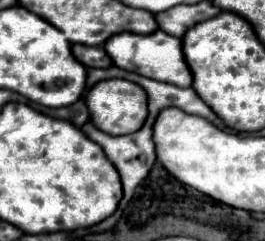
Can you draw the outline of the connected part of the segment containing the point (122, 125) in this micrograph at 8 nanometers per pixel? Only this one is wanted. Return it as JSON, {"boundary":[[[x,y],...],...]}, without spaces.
{"boundary":[[[106,79],[96,83],[86,97],[86,105],[90,111],[92,123],[108,135],[130,135],[132,131],[138,131],[140,123],[144,123],[144,119],[148,117],[146,91],[140,85],[124,81],[124,79]]]}

